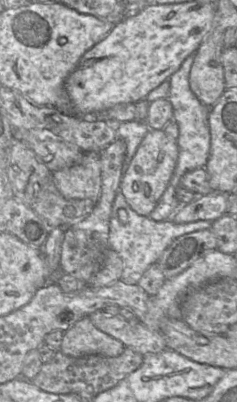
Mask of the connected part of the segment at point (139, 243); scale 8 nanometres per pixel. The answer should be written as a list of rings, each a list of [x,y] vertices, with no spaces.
[[[118,192],[112,205],[109,231],[109,249],[115,251],[123,261],[121,280],[125,284],[135,285],[144,272],[157,263],[167,247],[178,237],[211,229],[213,221],[198,220],[194,222],[176,224],[170,218],[161,222],[137,214],[126,202],[122,193]]]

